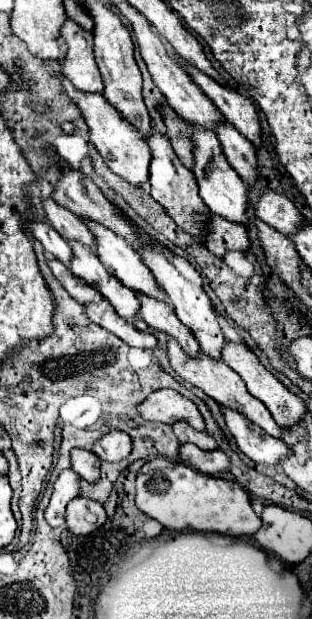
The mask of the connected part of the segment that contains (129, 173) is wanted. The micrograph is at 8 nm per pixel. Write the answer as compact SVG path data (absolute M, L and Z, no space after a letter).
M62 77L62 85L64 85L64 91L82 109L82 115L84 115L88 127L90 127L90 141L96 145L104 163L116 175L126 179L130 185L142 187L150 177L148 167L150 167L150 161L152 161L152 153L150 153L150 147L144 141L140 141L140 137L136 137L136 129L132 129L132 125L128 125L128 121L124 121L120 117L120 113L116 113L116 109L112 109L112 105L108 105L108 101L102 95L80 93L76 87L72 87L72 83L66 77Z

